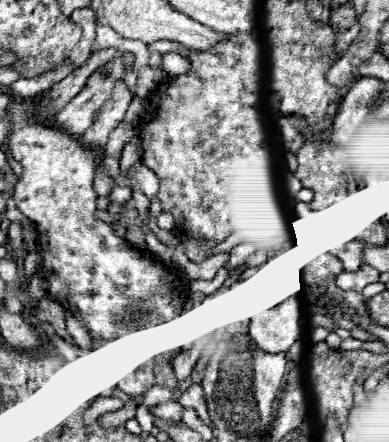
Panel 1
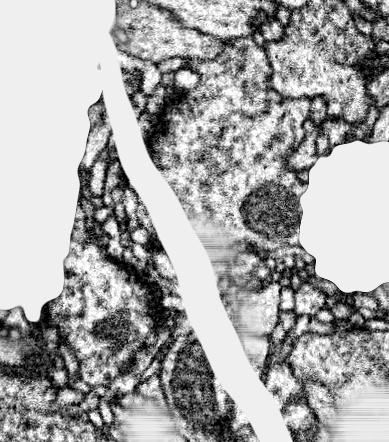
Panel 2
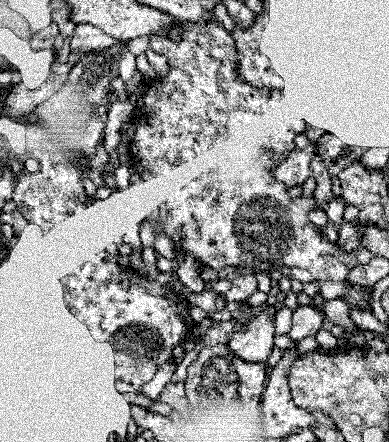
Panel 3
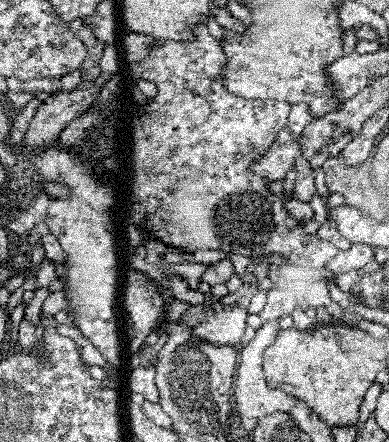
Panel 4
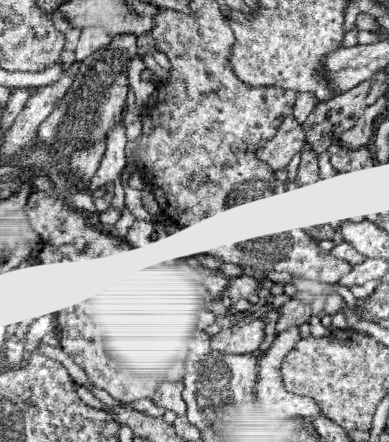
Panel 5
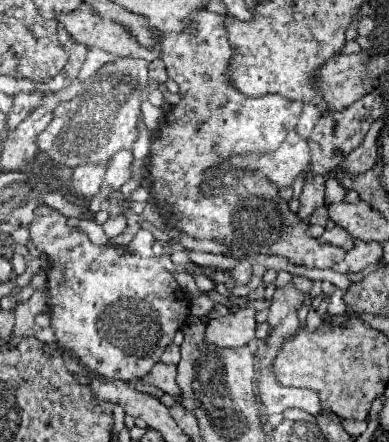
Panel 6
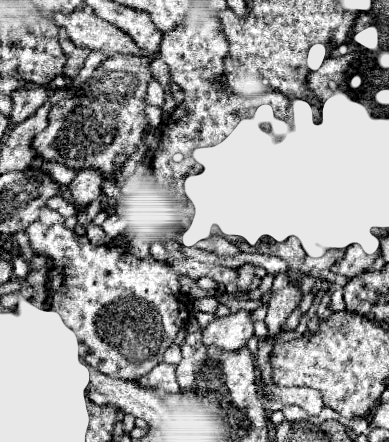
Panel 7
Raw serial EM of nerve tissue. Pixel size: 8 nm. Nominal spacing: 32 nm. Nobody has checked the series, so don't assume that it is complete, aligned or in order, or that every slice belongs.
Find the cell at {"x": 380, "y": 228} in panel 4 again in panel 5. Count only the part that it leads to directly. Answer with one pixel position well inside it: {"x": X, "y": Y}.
{"x": 371, "y": 242}

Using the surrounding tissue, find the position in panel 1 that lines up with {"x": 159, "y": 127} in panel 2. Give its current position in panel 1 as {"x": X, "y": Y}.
{"x": 150, "y": 111}

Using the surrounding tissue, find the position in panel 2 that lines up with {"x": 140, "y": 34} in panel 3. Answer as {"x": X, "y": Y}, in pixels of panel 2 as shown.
{"x": 170, "y": 55}

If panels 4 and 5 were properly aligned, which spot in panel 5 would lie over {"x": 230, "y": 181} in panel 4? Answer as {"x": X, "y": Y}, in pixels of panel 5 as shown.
{"x": 241, "y": 168}

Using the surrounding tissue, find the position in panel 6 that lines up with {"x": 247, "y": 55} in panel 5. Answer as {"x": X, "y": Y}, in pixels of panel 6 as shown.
{"x": 251, "y": 66}

